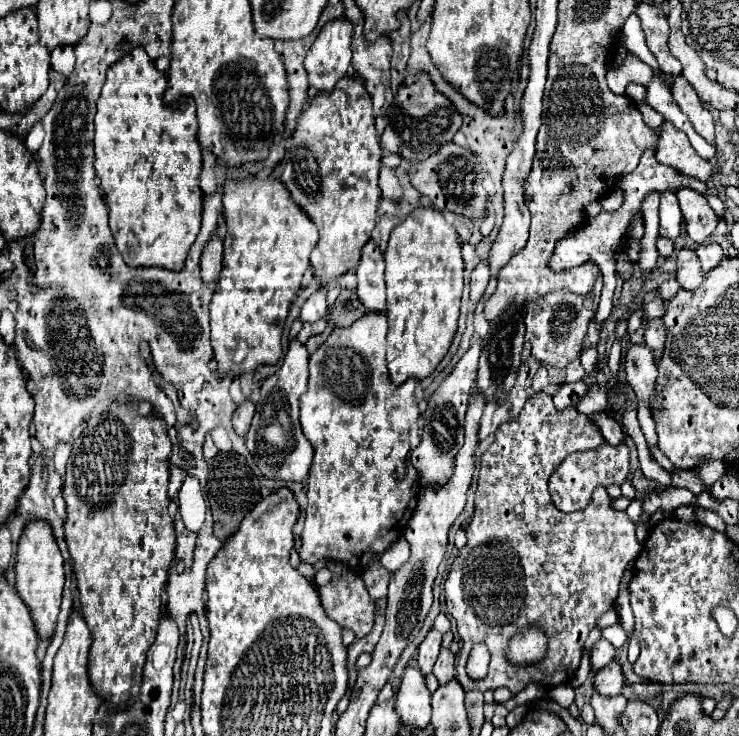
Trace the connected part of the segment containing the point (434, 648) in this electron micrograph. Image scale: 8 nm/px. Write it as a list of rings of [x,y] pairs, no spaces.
[[[435,628],[429,630],[429,634],[425,636],[425,640],[421,642],[419,646],[419,652],[417,652],[417,662],[419,662],[419,668],[425,676],[431,674],[431,668],[437,660],[437,654],[441,650],[441,632],[437,632]]]

